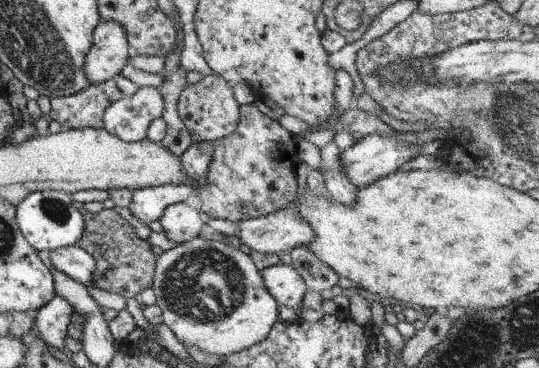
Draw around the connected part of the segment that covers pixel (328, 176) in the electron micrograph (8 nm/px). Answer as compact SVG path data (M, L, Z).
M333 139L322 148L318 148L321 154L321 169L319 170L325 184L325 188L331 196L331 199L339 204L351 206L353 198L355 198L355 186L349 184L349 180L345 178L345 172L341 170L341 162L337 160L342 150L337 150Z

